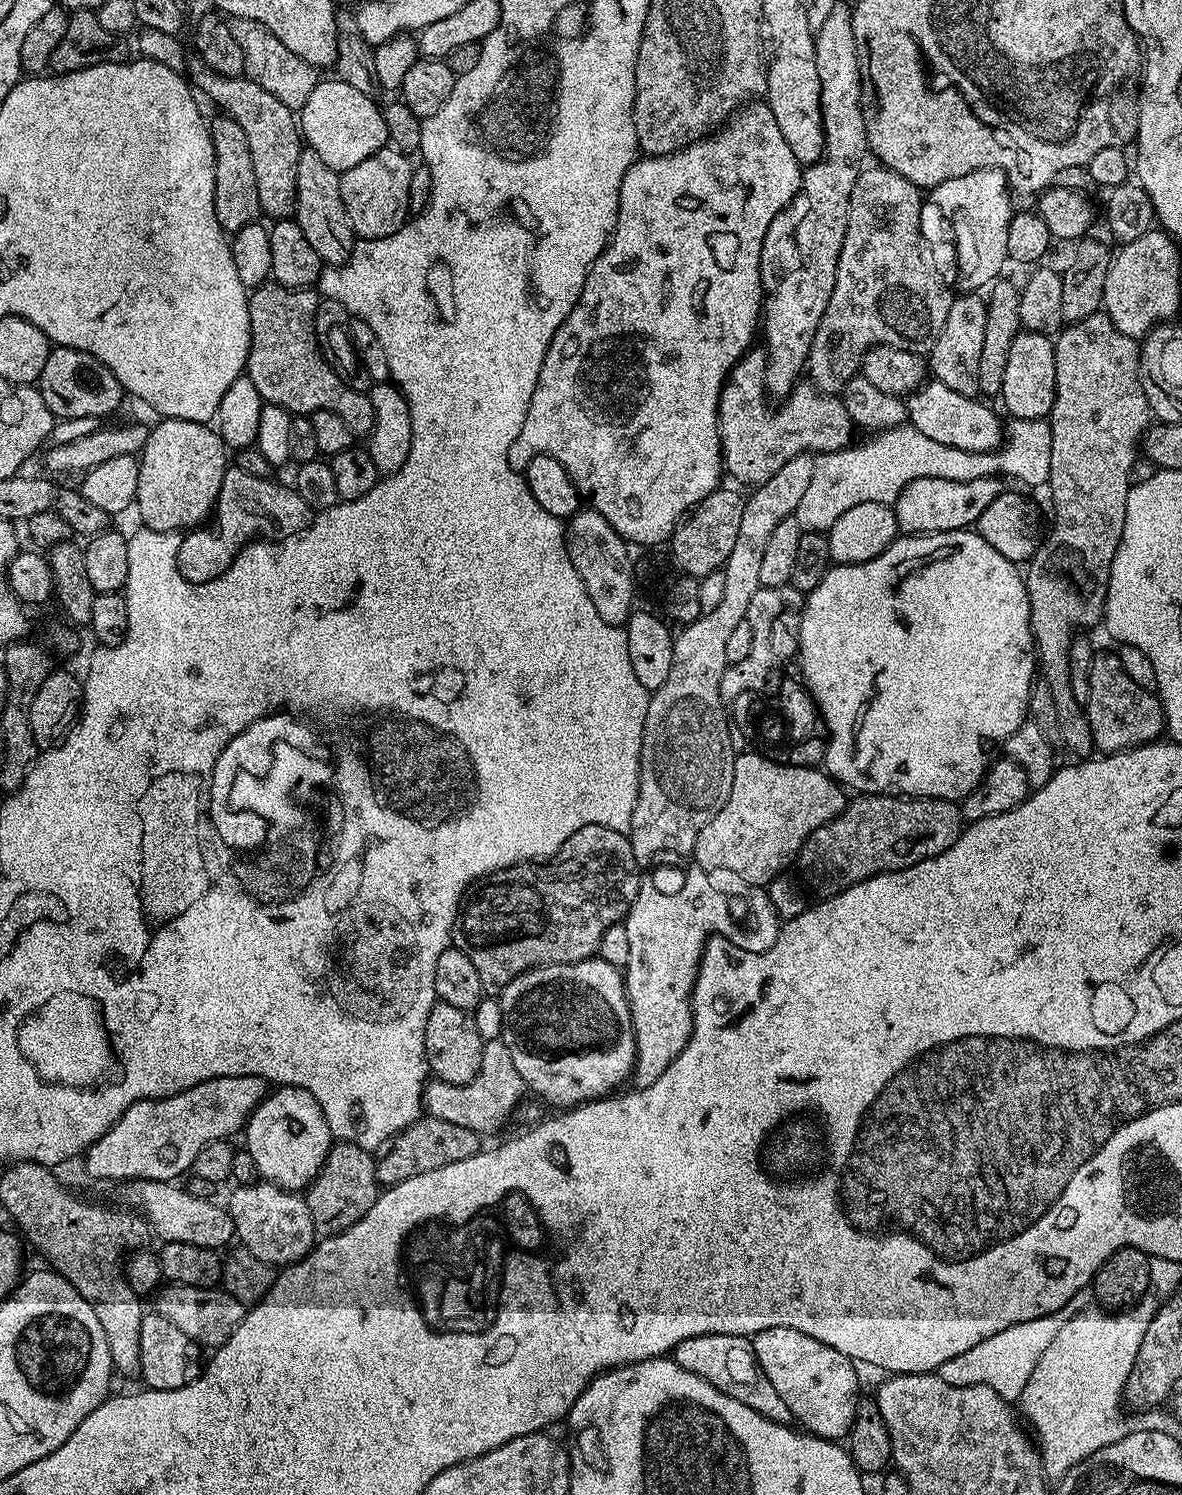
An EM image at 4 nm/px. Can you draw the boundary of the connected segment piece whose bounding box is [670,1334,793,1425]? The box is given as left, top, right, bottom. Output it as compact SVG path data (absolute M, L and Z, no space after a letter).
M702 1334L698 1338L686 1338L686 1342L678 1342L670 1356L678 1366L682 1366L682 1370L690 1370L690 1374L706 1378L710 1386L722 1390L722 1394L730 1394L730 1398L738 1398L742 1406L750 1406L750 1410L762 1414L762 1418L779 1424L793 1423L790 1406L786 1406L778 1390L774 1390L774 1382L770 1382L770 1378L766 1378L766 1374L760 1368L749 1337L734 1334Z

